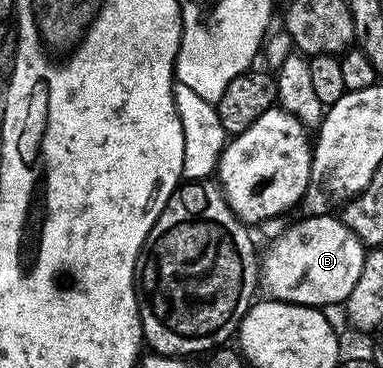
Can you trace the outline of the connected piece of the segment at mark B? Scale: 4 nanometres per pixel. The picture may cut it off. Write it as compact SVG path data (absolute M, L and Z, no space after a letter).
M329 213L327 215L308 215L297 221L293 227L288 227L272 244L268 247L268 252L263 252L262 258L259 260L260 265L260 281L259 286L263 293L269 300L276 300L278 302L297 303L300 306L310 306L319 309L328 309L331 303L343 304L350 297L350 293L354 289L354 285L358 285L358 277L362 277L362 265L364 264L364 256L366 254L366 244L354 234L353 231L345 225L343 218L337 217L335 214Z

